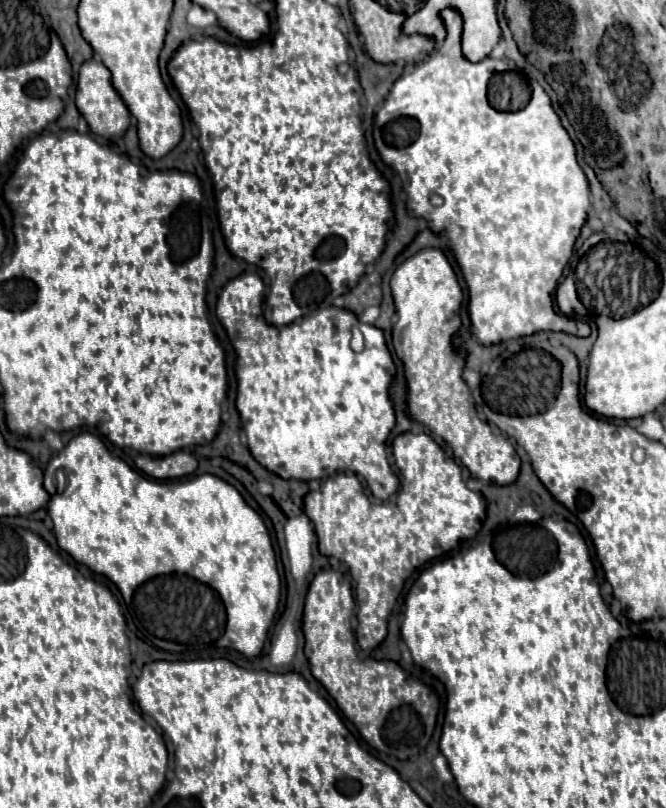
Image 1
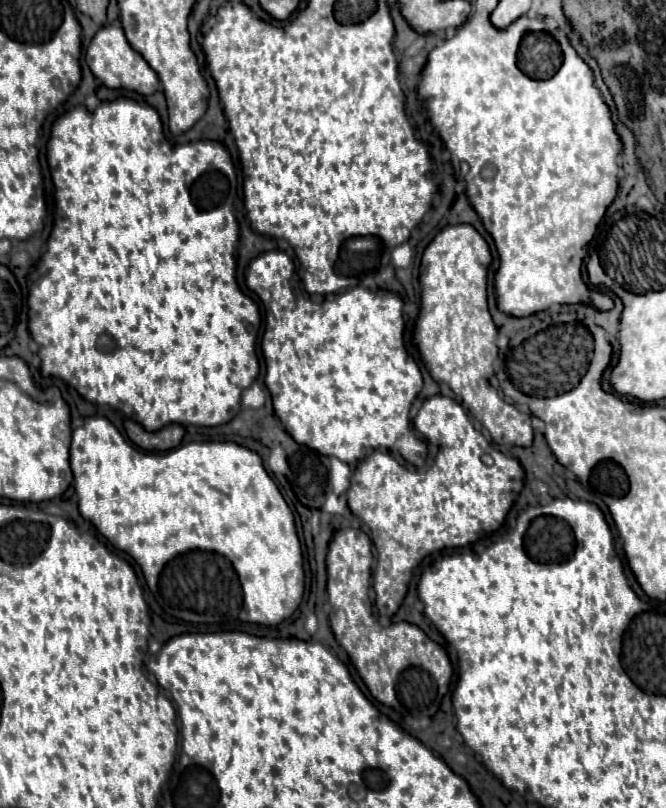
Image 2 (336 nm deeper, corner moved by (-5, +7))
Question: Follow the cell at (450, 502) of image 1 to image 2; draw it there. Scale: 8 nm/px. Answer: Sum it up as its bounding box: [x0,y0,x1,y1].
[347,395,525,617]

